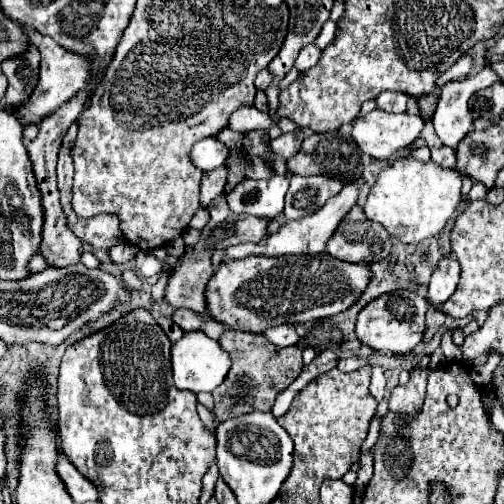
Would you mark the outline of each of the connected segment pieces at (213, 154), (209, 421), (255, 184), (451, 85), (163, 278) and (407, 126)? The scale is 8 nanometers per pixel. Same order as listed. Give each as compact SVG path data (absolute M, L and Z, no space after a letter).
M203 138L203 140L193 144L193 148L189 152L189 158L191 158L195 168L199 168L203 172L209 172L213 168L223 166L227 154L229 154L229 150L217 138Z
M200 403L197 404L197 412L205 427L215 434L219 422L216 420L214 413L209 412L209 410Z
M273 176L269 180L245 178L233 188L231 194L227 194L227 204L235 214L275 220L283 212L287 188L289 180L285 176Z
M485 66L479 74L455 82L447 82L441 90L437 110L433 114L435 134L441 142L449 148L457 148L457 144L467 136L471 130L471 116L469 116L469 98L481 90L481 86L489 86L499 82L497 74Z
M163 269L163 272L160 275L160 278L158 279L157 283L151 287L152 297L155 301L163 298L164 291L167 285L167 280L168 280L168 270Z
M373 110L353 122L353 140L371 158L385 160L395 150L413 144L423 128L421 116Z

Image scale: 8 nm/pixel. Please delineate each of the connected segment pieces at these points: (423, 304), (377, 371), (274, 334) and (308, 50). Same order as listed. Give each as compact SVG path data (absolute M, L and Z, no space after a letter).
M395 290L385 296L379 296L371 304L367 304L357 318L355 334L357 338L379 352L391 352L391 354L407 354L411 352L425 334L425 312L429 304L425 298L417 296L411 290Z
M373 366L373 374L371 374L371 384L369 390L373 394L373 398L377 402L381 402L385 398L385 386L387 386L387 378L385 378L385 370L381 366Z
M285 324L281 328L269 328L269 332L265 332L265 338L271 344L277 344L279 348L293 346L293 344L299 342L299 336L297 336L297 332L295 332L295 328L291 324Z
M315 44L305 46L305 48L299 52L299 56L297 56L295 68L299 68L301 72L305 72L305 70L309 70L309 68L313 68L313 66L317 64L319 56L321 56L321 50L319 50Z

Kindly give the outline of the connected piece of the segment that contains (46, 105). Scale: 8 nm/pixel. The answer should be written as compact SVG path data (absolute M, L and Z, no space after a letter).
M49 36L43 38L39 52L41 52L41 62L43 62L41 64L41 80L33 92L33 98L29 98L29 104L25 104L25 108L19 108L17 112L13 112L21 120L21 124L31 124L33 120L41 120L49 112L57 110L59 104L65 104L67 100L71 100L79 92L79 88L85 88L91 68L93 68L93 62L87 56L81 56L81 54L61 48Z

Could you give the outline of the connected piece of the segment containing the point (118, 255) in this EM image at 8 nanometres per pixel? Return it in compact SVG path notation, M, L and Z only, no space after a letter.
M119 242L115 248L107 250L107 254L109 254L109 258L111 258L113 264L121 264L121 262L133 260L135 254L137 254L137 250L139 250L139 248L133 246L133 244L129 244L129 242Z

